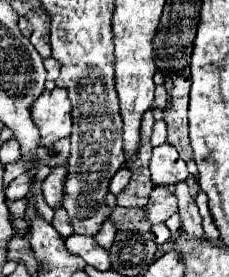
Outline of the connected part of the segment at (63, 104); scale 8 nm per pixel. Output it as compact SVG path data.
M64 88L44 90L32 104L32 122L40 130L40 146L50 146L60 138L70 136L72 116L70 116L68 92Z

